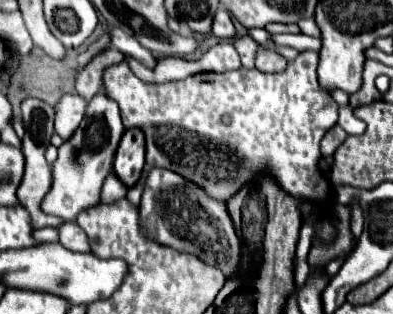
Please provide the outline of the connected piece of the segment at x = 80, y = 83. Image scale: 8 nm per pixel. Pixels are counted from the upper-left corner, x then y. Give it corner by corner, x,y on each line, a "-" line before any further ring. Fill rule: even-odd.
107,47
105,51
97,53
85,67
81,67
81,71
77,71
75,75
75,89
81,97
85,97
87,101
91,97
95,97
101,89
101,75
103,69
115,63
121,63
125,55
121,51
117,51
115,47

